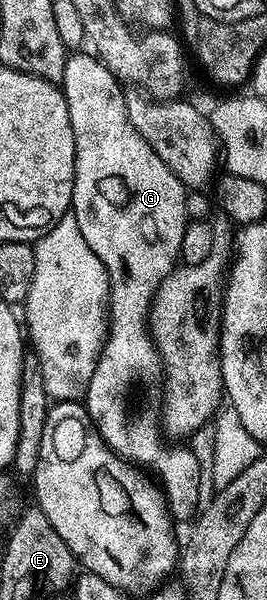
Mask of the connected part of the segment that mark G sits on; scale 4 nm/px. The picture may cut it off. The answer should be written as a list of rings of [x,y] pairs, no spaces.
[[[87,53],[69,54],[68,64],[64,70],[64,82],[62,90],[66,97],[66,105],[70,109],[70,125],[74,129],[74,149],[76,150],[76,164],[74,165],[74,193],[72,194],[72,206],[70,213],[78,221],[78,229],[82,229],[82,237],[86,237],[86,245],[90,245],[92,252],[98,257],[98,261],[102,261],[102,265],[108,274],[108,305],[106,308],[106,338],[104,347],[100,350],[100,356],[96,362],[94,369],[94,377],[90,377],[90,385],[88,386],[88,394],[86,396],[86,406],[88,415],[92,418],[92,426],[96,428],[105,446],[109,448],[116,456],[124,460],[126,464],[135,465],[137,468],[149,467],[154,474],[160,478],[159,486],[162,488],[164,498],[168,501],[169,512],[177,520],[191,520],[197,514],[200,503],[200,463],[196,460],[196,455],[188,447],[171,447],[170,444],[164,443],[165,428],[162,426],[162,412],[166,406],[166,368],[164,360],[161,358],[160,350],[156,347],[154,338],[150,330],[150,312],[156,298],[156,291],[159,290],[163,281],[178,266],[180,250],[182,249],[182,233],[186,224],[189,222],[186,213],[186,205],[184,204],[184,196],[186,188],[180,179],[166,165],[166,161],[162,161],[162,157],[158,157],[158,153],[154,153],[154,149],[150,149],[150,145],[146,145],[146,141],[142,141],[142,133],[138,133],[134,129],[134,125],[130,121],[130,117],[126,113],[126,93],[123,92],[121,80],[110,73],[110,69],[106,64],[101,63],[95,54]]]

